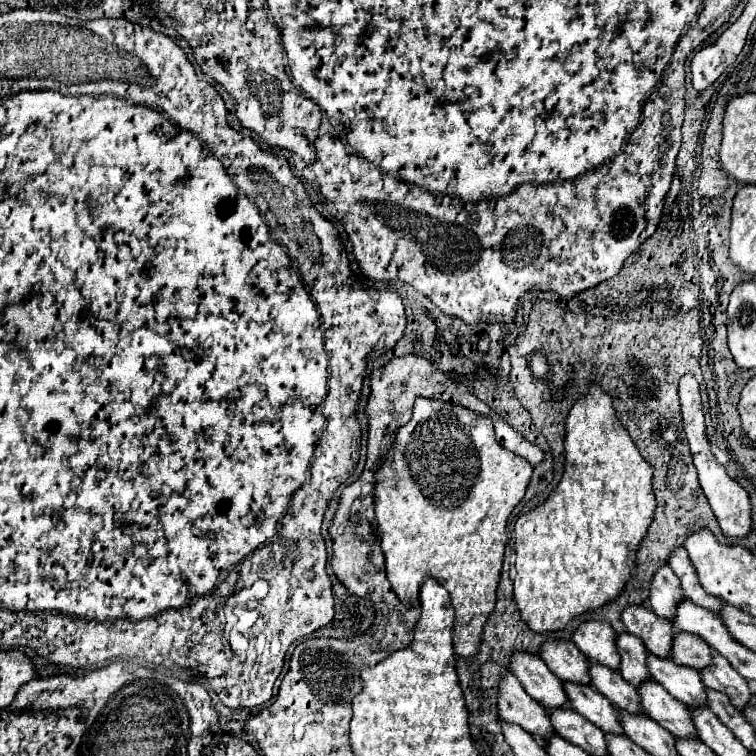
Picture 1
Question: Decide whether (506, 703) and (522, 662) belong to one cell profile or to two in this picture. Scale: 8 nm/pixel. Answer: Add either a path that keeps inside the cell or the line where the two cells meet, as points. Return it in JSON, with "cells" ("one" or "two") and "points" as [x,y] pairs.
{"cells":"two","points":[[509,670],[519,679],[525,691],[546,708]]}

